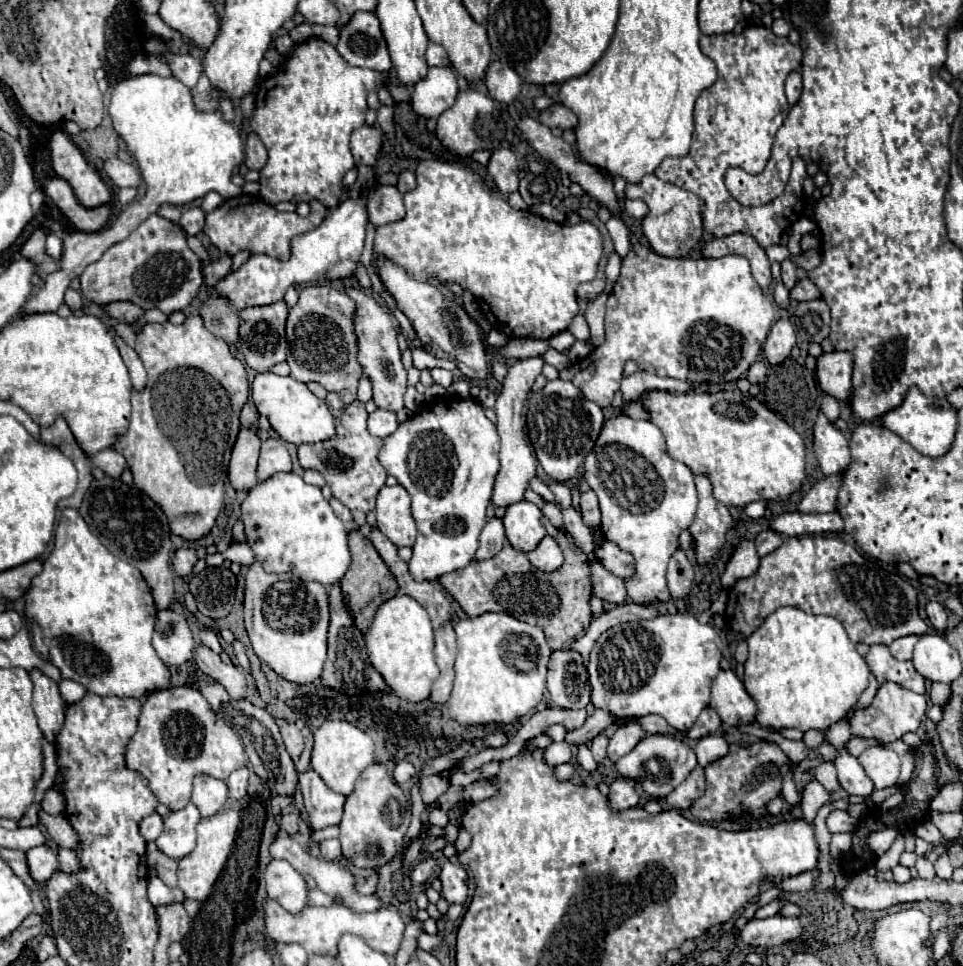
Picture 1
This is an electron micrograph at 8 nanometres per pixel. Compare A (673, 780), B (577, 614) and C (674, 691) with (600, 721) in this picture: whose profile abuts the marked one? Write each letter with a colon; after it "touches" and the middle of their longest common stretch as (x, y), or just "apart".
A: apart
B: apart
C: touches (604, 709)

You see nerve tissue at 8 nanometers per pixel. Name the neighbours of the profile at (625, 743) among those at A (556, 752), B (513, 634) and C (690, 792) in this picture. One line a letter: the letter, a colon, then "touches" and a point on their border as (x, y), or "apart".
A: apart
B: apart
C: apart

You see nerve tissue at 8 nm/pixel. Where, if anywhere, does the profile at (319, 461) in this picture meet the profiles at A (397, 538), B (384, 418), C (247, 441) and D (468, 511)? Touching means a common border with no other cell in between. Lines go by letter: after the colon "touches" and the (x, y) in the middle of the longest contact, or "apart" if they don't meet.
A: touches (377, 495)
B: touches (369, 431)
C: apart
D: touches (379, 459)

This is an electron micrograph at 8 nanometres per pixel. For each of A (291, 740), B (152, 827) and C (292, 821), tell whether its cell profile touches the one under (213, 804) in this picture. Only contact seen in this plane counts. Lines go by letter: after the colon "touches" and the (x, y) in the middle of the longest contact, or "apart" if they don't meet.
A: apart
B: apart
C: apart

